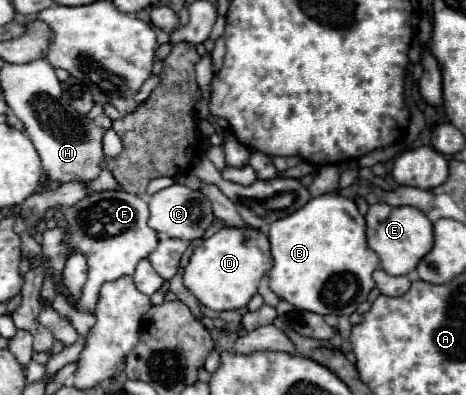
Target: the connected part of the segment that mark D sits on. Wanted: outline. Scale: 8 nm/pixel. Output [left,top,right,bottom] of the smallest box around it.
[184,228,272,310]

